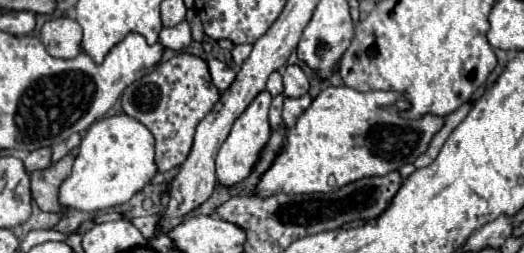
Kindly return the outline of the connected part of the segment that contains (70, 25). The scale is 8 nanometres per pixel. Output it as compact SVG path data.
M56 17L44 23L40 41L52 57L74 59L80 53L82 27L70 17Z

